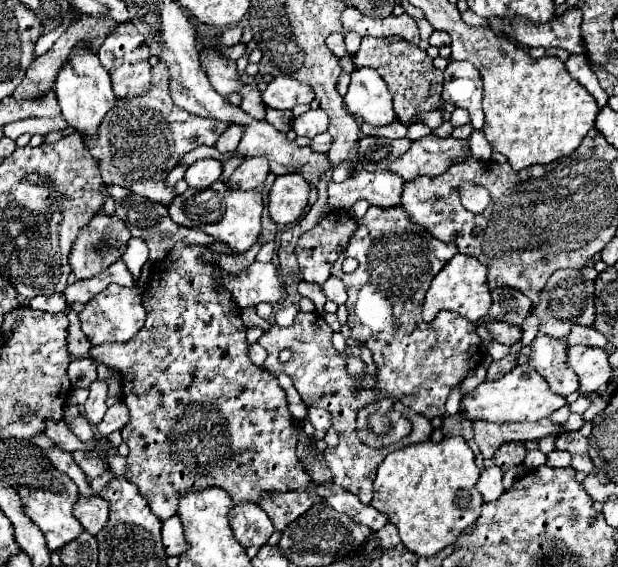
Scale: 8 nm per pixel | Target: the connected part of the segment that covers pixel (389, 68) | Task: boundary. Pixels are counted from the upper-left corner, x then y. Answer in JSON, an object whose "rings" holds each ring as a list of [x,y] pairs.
{"rings":[[[362,38],[358,52],[352,56],[354,68],[374,68],[386,82],[392,98],[394,112],[402,124],[412,124],[420,112],[436,110],[442,102],[442,72],[432,66],[432,58],[422,52],[416,44],[410,44],[402,38]]]}

